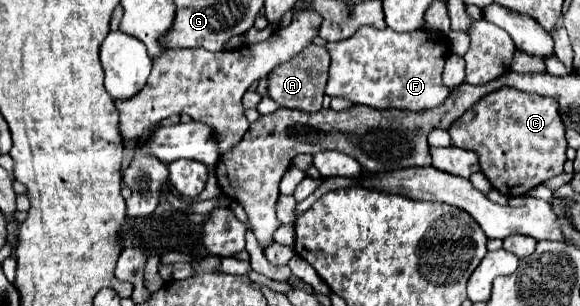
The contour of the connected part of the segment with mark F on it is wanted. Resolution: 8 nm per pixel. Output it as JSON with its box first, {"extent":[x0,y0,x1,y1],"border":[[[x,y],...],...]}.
{"extent":[327,26,449,112],"border":[[[361,26],[351,38],[327,44],[331,54],[327,96],[347,98],[351,104],[375,110],[425,112],[439,106],[449,88],[441,82],[448,50],[431,31],[395,32],[387,27],[377,30]]]}

